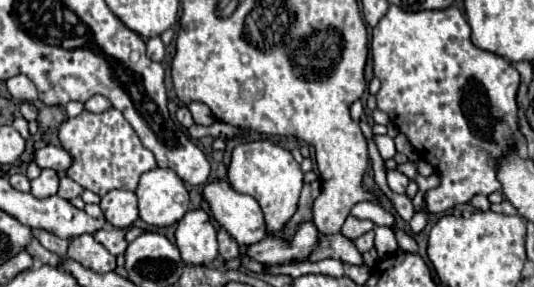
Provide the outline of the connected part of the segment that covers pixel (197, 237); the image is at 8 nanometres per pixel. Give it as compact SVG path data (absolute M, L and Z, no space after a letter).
M202 209L188 211L176 225L176 247L186 265L206 265L218 257L216 229Z

